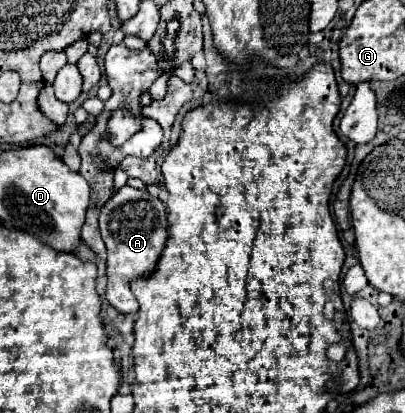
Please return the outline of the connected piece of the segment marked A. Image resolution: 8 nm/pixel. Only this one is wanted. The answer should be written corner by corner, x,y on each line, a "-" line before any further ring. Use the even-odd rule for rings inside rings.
130,185
120,187
108,203
100,211
100,231
102,239
108,247
108,285
106,285
106,299
112,307
116,307
124,315
138,313
138,301
130,291
130,281
134,277
148,275
166,243
168,223
166,223
166,209
158,197
152,197
148,191
134,189

